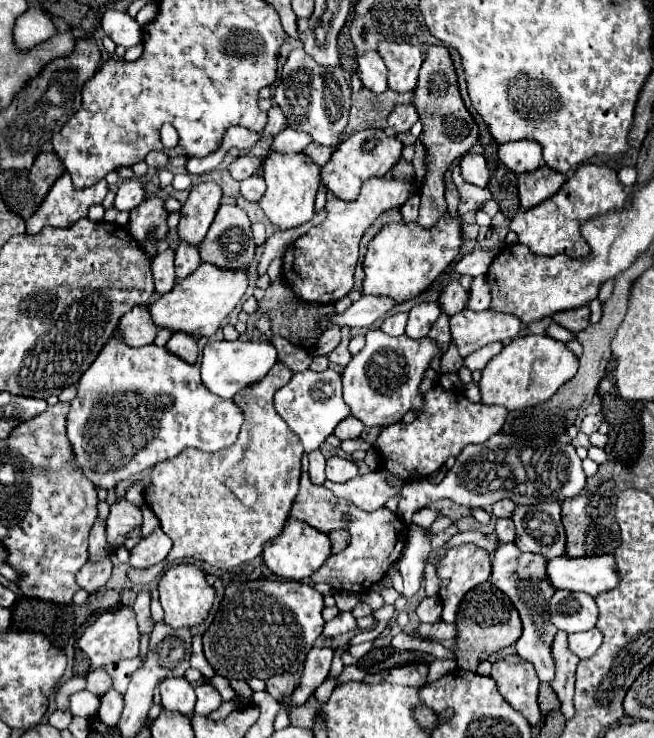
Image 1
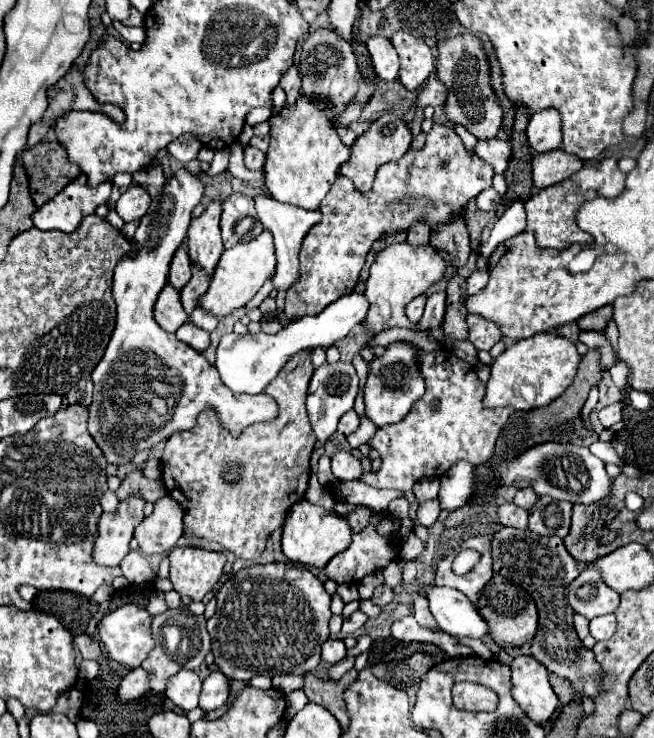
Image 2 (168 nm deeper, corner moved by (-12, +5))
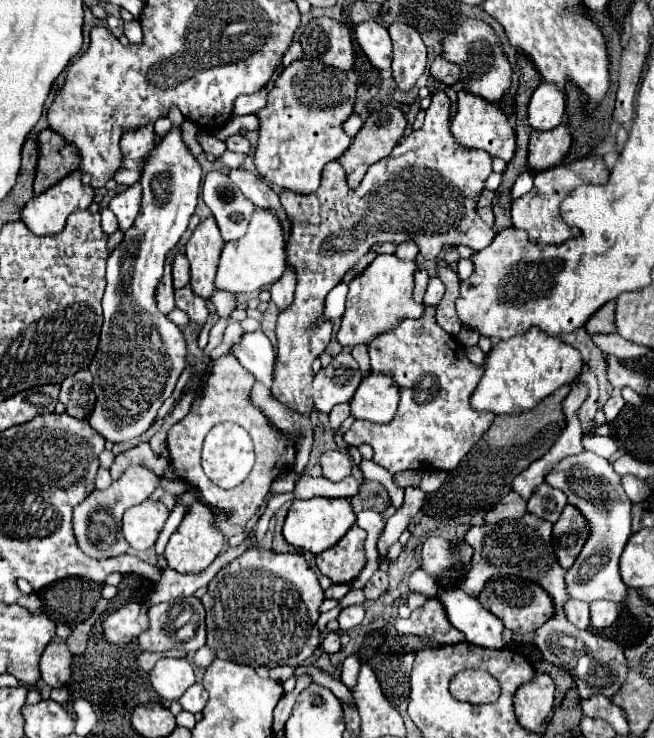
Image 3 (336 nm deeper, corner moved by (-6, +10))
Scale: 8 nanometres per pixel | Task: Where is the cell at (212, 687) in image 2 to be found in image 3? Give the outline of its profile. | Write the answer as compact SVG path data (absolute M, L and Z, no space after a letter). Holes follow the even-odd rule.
M194 684L190 690L186 690L186 692L178 698L178 704L182 706L182 710L192 712L192 714L202 712L204 706L206 706L206 702L208 702L208 694L206 694L206 690L204 690L202 684Z

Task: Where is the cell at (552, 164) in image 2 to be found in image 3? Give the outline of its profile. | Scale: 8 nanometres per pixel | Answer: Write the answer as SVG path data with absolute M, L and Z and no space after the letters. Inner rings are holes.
M560 124L558 128L550 132L536 132L530 134L530 150L528 150L528 166L534 172L558 166L560 160L570 150L570 130L566 124Z

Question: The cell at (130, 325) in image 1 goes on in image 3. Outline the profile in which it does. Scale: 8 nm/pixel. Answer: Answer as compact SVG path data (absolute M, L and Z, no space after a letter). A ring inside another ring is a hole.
M166 262L162 280L156 288L156 304L158 304L158 310L162 314L168 314L174 308L174 286L172 286L172 266L170 266L170 262Z

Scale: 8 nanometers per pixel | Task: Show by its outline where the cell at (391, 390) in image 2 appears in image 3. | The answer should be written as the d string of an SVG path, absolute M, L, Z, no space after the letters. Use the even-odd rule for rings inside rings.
M368 374L350 400L352 416L370 422L390 422L398 408L398 386L390 376Z

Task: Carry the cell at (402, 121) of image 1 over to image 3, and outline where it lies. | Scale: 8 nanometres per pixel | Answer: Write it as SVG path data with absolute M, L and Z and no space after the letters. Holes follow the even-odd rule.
M436 56L434 62L430 64L430 74L432 78L444 82L444 84L456 84L460 78L460 68L454 62L448 62L444 56Z

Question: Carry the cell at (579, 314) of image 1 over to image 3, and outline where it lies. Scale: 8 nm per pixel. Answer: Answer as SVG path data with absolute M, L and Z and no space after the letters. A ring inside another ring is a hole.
M610 300L588 320L586 330L590 334L612 334L612 332L616 332L614 312L616 312L616 300Z

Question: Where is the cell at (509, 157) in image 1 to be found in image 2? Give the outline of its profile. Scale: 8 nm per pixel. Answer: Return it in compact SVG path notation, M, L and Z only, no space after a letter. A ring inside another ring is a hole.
M544 109L532 115L526 135L528 145L534 153L546 153L558 149L562 143L562 133L560 133L560 115L556 113L556 109Z

